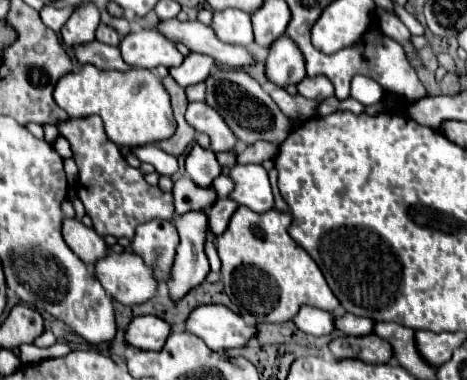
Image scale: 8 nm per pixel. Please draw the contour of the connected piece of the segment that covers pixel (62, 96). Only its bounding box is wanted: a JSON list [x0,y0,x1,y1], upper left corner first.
[53,65,177,147]

